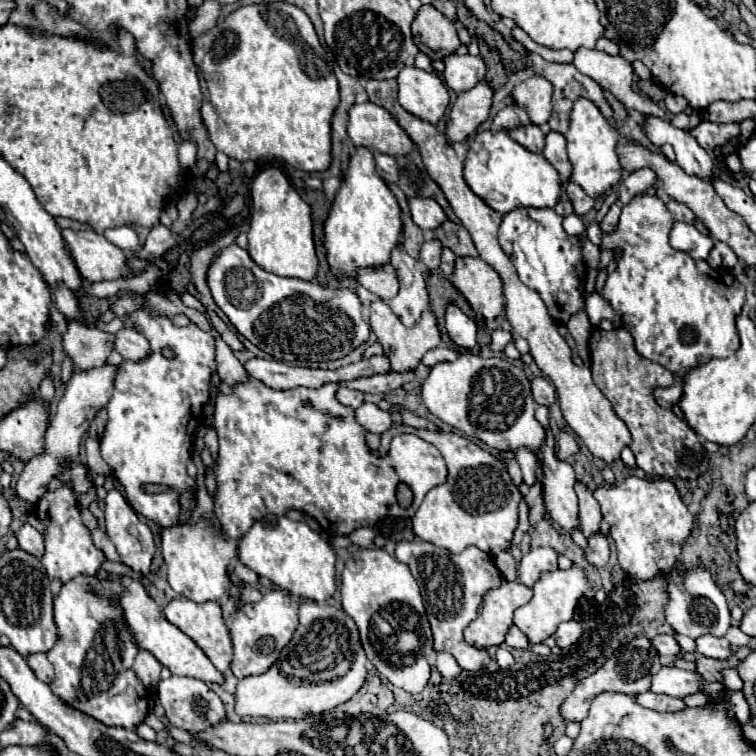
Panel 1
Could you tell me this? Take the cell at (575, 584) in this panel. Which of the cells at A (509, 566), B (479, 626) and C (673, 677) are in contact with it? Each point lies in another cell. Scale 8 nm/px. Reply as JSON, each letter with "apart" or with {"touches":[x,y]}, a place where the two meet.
{"A":"apart","B":{"touches":[521,605]},"C":"apart"}

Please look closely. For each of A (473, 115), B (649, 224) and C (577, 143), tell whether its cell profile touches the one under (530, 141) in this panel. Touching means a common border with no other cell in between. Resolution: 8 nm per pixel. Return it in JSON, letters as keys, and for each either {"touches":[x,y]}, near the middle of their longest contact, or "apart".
{"A":"apart","B":"apart","C":"apart"}

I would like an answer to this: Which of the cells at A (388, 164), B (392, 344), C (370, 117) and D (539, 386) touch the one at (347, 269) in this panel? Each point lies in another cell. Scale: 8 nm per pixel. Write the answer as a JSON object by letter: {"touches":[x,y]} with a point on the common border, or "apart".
{"A":{"touches":[375,169]},"B":"apart","C":{"touches":[365,147]},"D":"apart"}

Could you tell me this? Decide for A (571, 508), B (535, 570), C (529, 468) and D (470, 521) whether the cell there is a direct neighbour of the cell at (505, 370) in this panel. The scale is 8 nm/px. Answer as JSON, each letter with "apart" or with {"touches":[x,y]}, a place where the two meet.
{"A":{"touches":[539,423]},"B":"apart","C":{"touches":[526,448]},"D":{"touches":[479,443]}}

